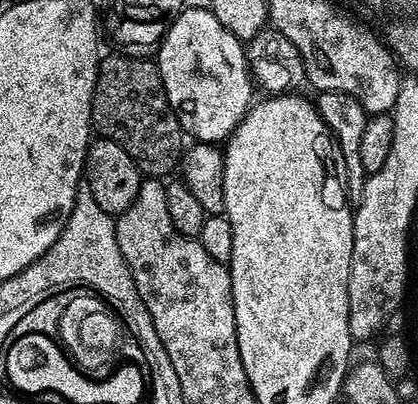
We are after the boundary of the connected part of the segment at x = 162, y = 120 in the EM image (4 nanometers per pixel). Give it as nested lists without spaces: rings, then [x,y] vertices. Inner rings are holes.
[[[110,57],[106,61],[105,58],[98,66],[90,120],[101,136],[120,143],[120,147],[132,155],[136,167],[147,178],[162,179],[165,173],[179,168],[184,152],[182,125],[170,109],[160,71],[153,60]]]

